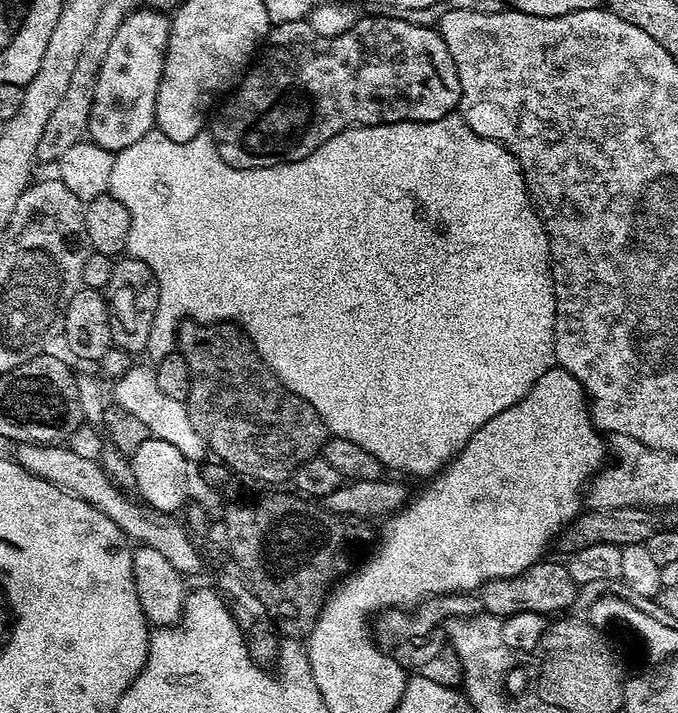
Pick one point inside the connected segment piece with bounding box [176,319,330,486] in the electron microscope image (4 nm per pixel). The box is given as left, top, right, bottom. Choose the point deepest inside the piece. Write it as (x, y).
(252, 423)

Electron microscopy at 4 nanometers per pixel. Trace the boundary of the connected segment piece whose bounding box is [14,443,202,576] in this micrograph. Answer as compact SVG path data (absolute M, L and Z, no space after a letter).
M17 443L15 448L14 459L27 472L46 482L57 484L64 491L71 492L80 500L102 510L131 541L161 551L181 575L190 576L201 568L202 558L190 538L192 536L189 529L183 523L180 525L172 521L175 519L167 513L153 512L148 505L140 503L137 499L130 499L131 495L104 473L104 465L100 460L82 458L79 454L74 454L74 450L60 444Z

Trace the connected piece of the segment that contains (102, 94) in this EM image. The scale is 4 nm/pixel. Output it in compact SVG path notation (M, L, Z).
M145 6L132 11L122 26L118 26L118 34L114 34L114 42L110 42L106 58L102 58L98 82L92 91L87 131L91 143L115 154L123 148L134 146L134 142L153 131L156 94L164 69L169 31L169 17L163 11L153 11Z

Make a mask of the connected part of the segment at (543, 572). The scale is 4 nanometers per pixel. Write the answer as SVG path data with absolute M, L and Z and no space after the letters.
M541 558L536 564L531 564L524 572L516 576L507 576L497 580L487 580L478 589L478 597L484 603L483 611L492 616L505 618L523 611L541 612L543 614L560 614L563 608L568 608L576 600L578 585L568 573L567 563Z

